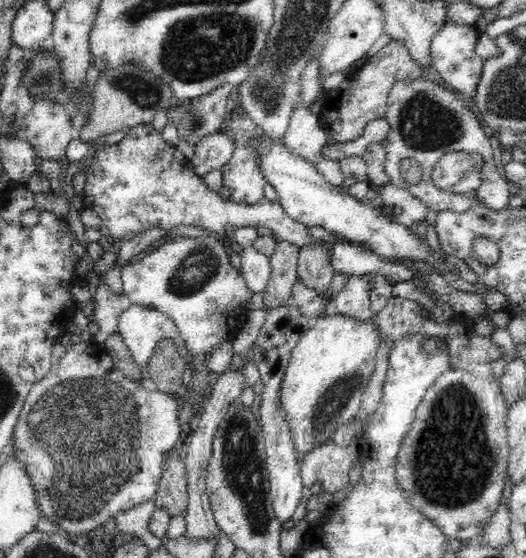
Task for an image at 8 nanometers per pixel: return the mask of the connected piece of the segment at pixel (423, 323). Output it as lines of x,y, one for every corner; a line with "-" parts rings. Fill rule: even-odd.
391,298
374,318
379,340
397,342
408,335
442,336
446,340
449,368
427,390
421,404
416,408
410,429
402,436
396,459
394,476
396,485
415,510
424,514
443,534
461,541
478,539
491,523
491,516
501,504
501,494
507,480
509,460
506,433
508,408
501,393
498,379
491,371
489,348
492,338
478,334
473,322
459,324
451,319
438,324
424,305
413,300

